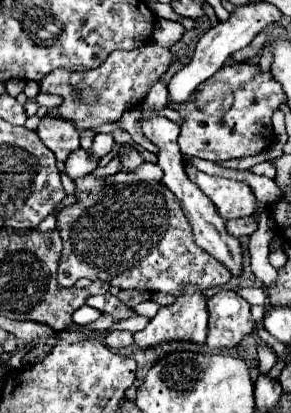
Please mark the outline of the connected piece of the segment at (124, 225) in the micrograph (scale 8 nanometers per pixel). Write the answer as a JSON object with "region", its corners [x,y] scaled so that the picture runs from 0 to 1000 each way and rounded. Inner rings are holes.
{"region":[[[299,424],[258,433],[258,453],[265,492],[223,501],[196,525],[196,559],[216,579],[216,622],[196,661],[210,695],[244,695],[265,676],[292,671],[409,700],[608,714],[629,685],[718,700],[759,695],[794,676],[787,651],[670,588],[656,540],[608,477],[553,438],[361,448]],[[436,501],[464,516],[436,516]]]}

